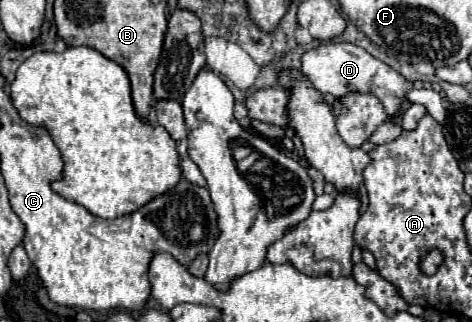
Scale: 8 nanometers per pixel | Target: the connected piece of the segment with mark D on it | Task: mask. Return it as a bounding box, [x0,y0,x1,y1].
[301,41,413,115]

